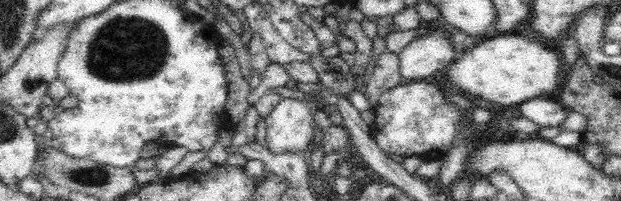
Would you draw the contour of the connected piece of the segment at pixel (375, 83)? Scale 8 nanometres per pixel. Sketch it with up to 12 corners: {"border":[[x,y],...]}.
{"border":[[399,54],[379,56],[364,92],[370,108],[385,90],[407,82]]}

